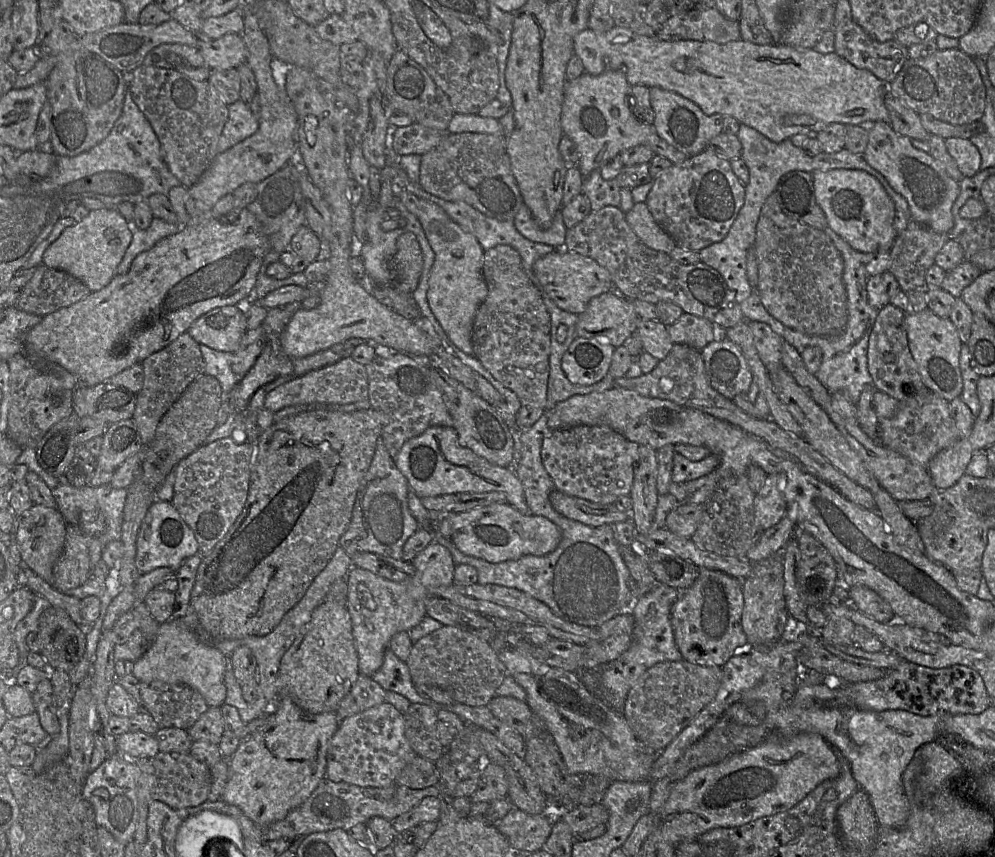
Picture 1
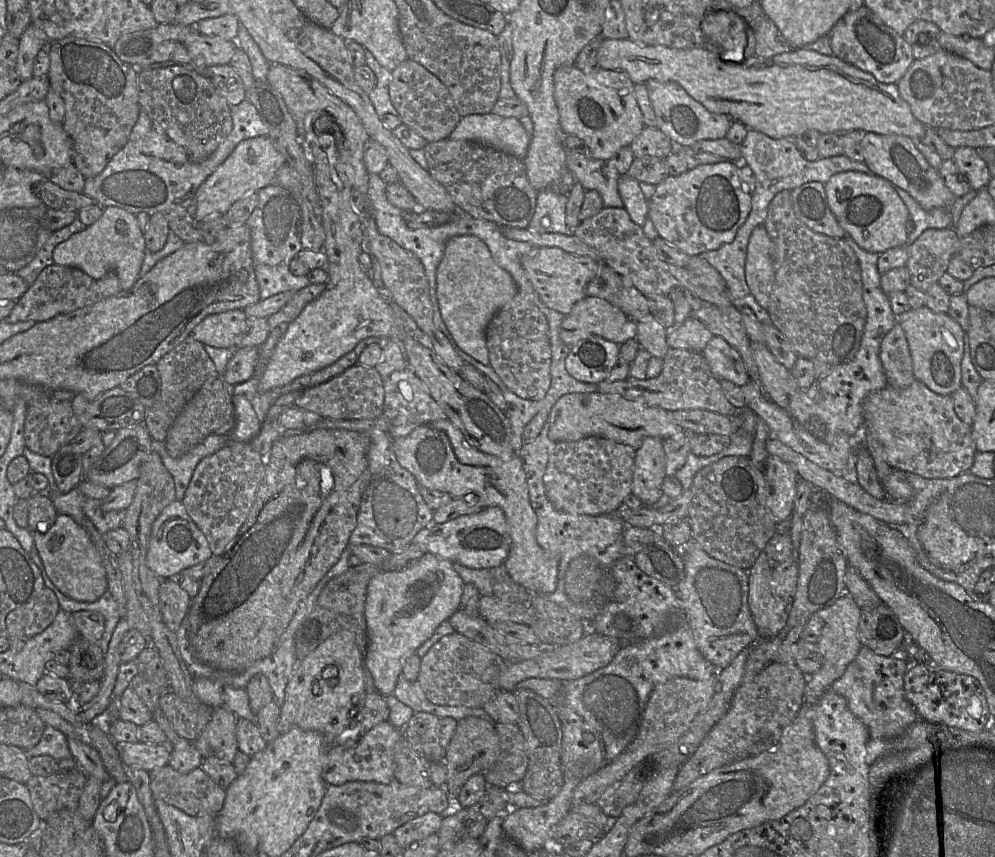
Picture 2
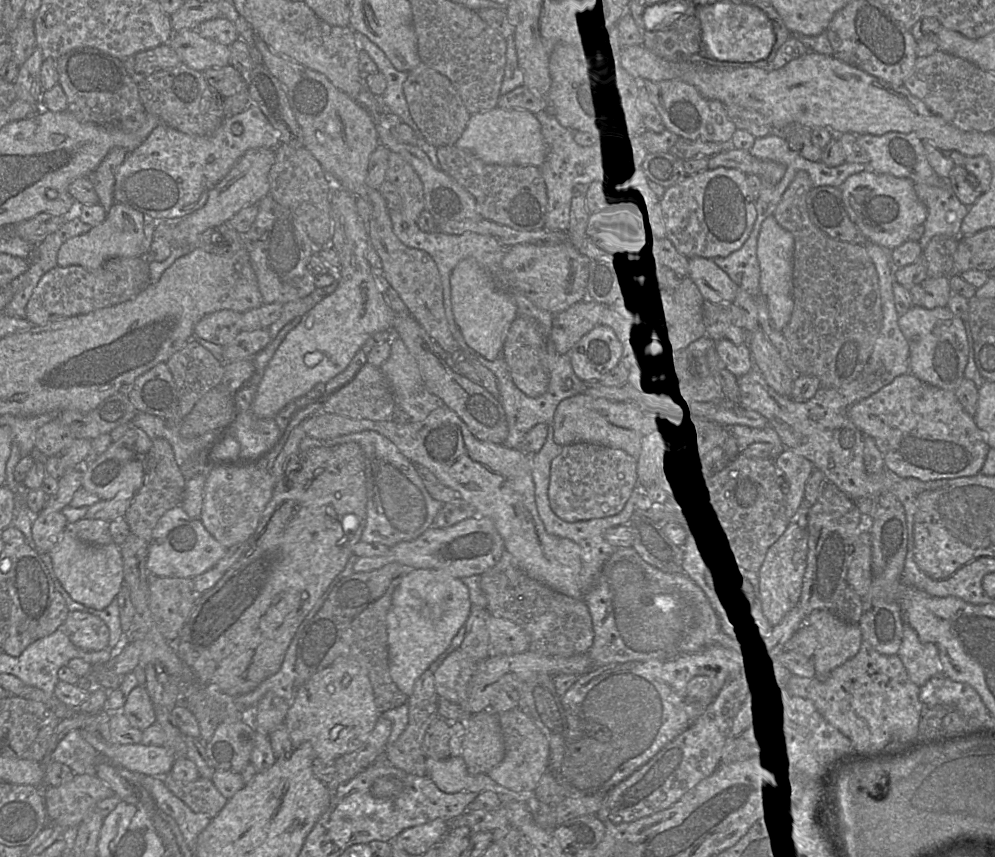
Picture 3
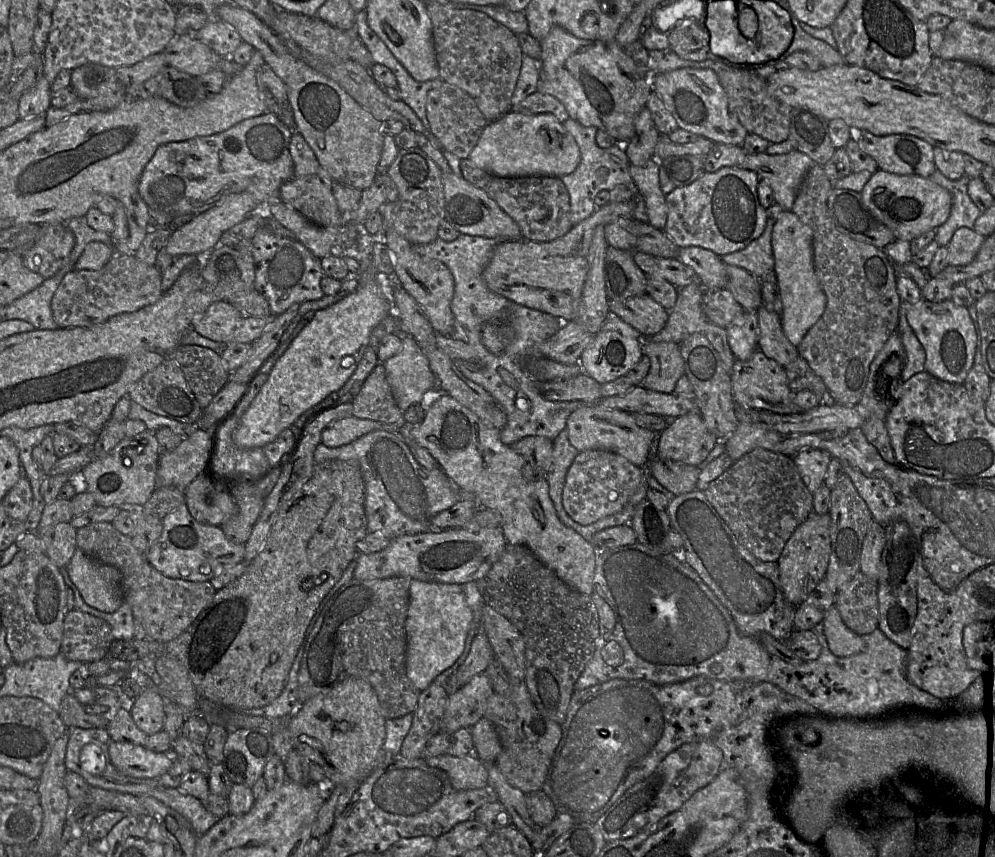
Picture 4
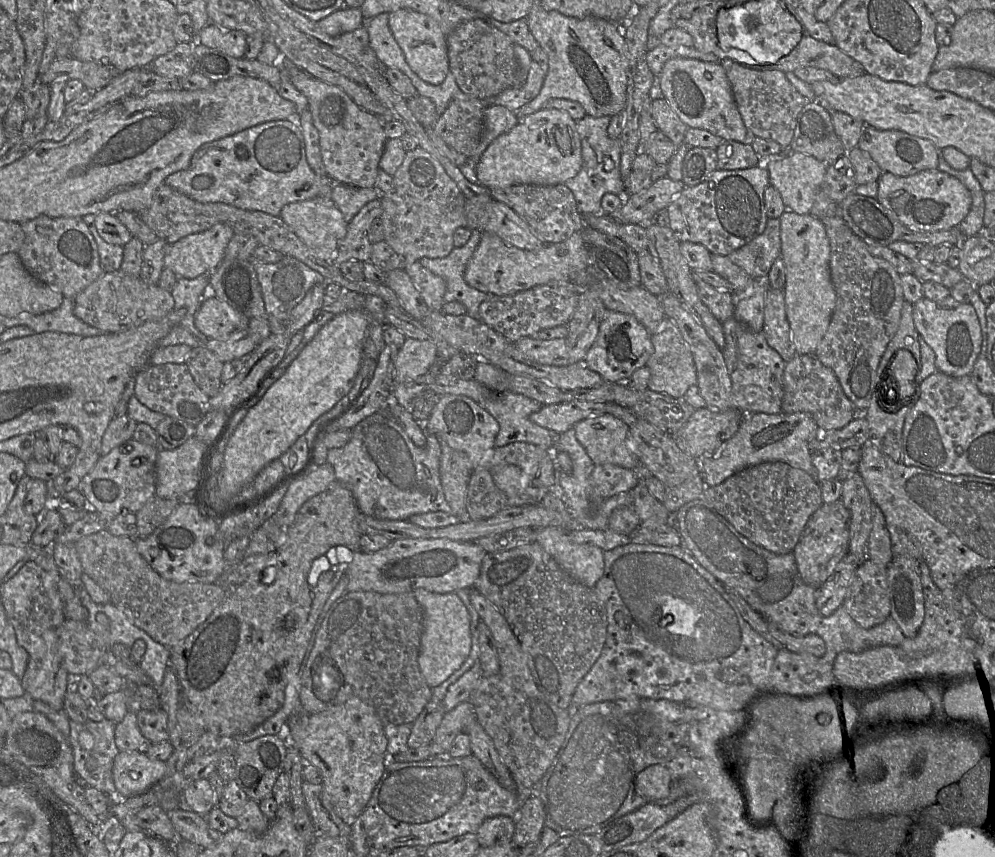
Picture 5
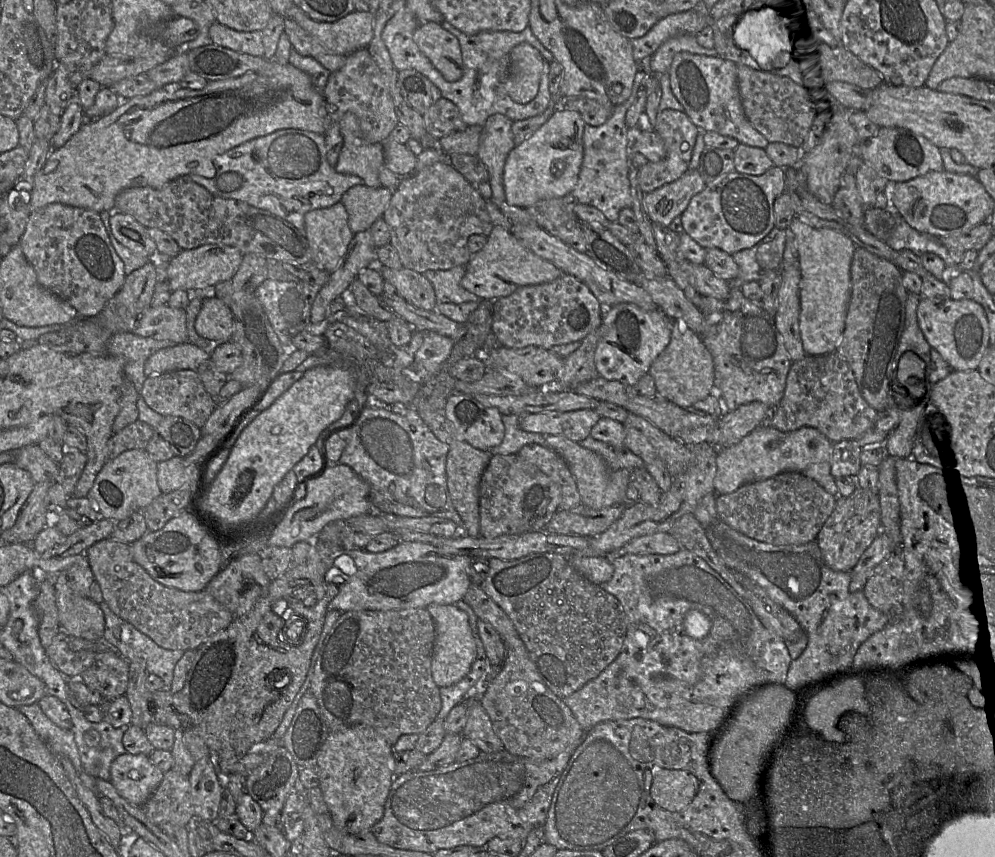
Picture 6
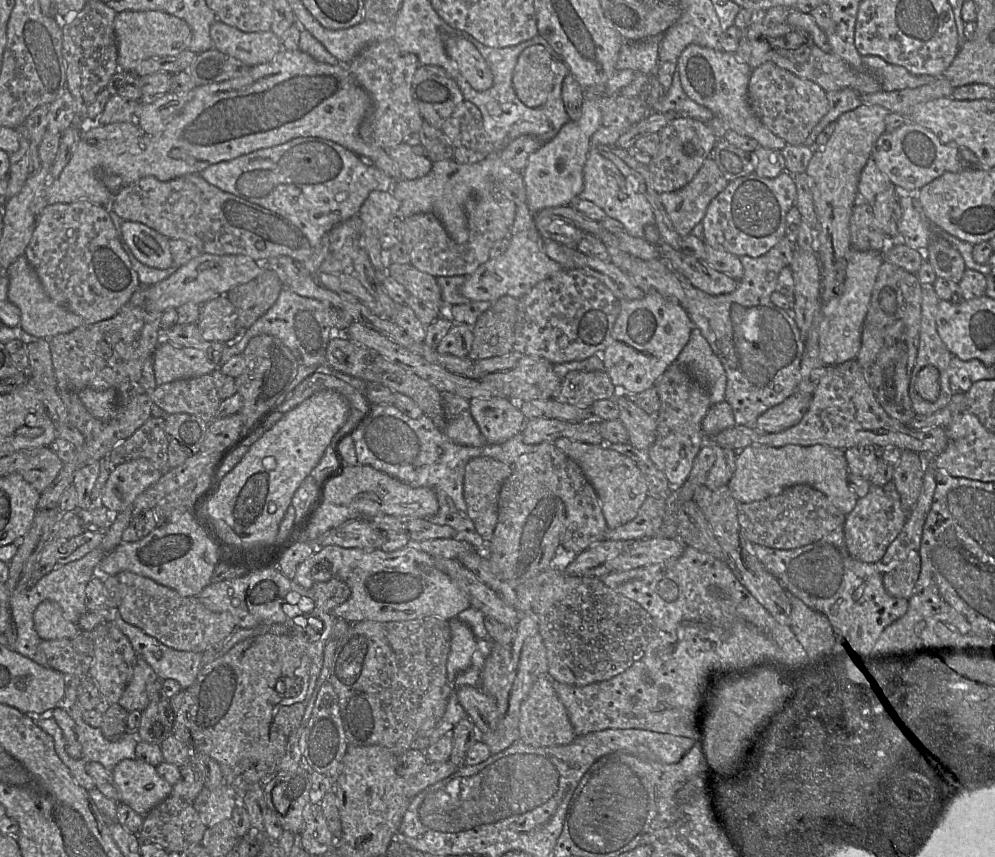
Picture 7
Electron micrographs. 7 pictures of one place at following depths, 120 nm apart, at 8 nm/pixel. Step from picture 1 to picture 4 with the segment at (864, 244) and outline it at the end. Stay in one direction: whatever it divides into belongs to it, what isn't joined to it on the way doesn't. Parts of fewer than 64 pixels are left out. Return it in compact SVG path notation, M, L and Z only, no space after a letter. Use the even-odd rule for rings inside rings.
M880 169L871 175L860 194L872 215L889 227L896 240L900 241L910 242L944 224L950 216L952 206L951 193L929 177L897 175Z

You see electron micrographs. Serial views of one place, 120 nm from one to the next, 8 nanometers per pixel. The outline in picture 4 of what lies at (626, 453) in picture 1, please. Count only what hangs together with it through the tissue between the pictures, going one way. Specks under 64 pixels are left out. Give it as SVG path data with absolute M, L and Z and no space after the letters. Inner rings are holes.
M604 450L579 452L570 466L562 493L566 513L585 526L620 512L635 493L642 476L642 468L624 457Z

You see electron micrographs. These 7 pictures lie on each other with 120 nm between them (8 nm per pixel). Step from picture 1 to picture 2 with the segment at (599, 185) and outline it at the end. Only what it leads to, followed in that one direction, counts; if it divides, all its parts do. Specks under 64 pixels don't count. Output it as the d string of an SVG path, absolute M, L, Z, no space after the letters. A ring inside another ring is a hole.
M565 148L566 165L575 181L579 182L585 191L596 190L602 197L604 208L624 208L622 198L618 191L620 174L607 165L606 160L600 160Z

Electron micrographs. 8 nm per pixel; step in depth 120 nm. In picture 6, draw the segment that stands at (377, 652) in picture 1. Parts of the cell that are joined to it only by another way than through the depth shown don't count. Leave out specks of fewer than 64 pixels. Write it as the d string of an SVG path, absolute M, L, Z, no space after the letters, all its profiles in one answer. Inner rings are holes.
M429 604L426 610L431 615L435 627L431 671L438 687L450 686L461 680L470 670L476 656L475 640L469 625L468 615L455 604Z

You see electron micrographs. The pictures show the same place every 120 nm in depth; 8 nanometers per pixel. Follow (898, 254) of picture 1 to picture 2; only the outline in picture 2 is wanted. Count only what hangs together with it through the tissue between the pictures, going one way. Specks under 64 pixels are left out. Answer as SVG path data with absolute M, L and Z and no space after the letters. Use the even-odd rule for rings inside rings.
M952 227L929 228L912 243L906 244L909 258L906 267L911 284L926 292L947 272L950 260L958 248L959 236Z

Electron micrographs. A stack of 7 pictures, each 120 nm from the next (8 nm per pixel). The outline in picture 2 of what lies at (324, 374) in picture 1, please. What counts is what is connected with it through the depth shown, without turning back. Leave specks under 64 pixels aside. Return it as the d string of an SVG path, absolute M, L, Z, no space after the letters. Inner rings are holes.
M358 363L325 383L303 390L294 405L329 419L375 420L383 414L384 401L384 382L376 368Z

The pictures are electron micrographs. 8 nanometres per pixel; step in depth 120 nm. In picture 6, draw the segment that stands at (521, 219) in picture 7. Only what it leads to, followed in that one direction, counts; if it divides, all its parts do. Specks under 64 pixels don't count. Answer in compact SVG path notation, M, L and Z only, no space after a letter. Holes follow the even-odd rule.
M493 114L482 127L477 157L486 166L491 186L491 200L505 202L503 172L507 157L515 147L512 133L513 121L502 114ZM494 226L484 247L473 254L466 265L461 285L483 300L496 300L522 287L551 282L563 274L554 264L526 248L508 229Z

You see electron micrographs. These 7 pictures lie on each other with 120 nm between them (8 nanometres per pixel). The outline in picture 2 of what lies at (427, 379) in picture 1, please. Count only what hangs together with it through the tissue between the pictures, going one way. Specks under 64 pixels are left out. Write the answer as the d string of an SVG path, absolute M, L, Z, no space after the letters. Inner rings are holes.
M408 367L402 371L393 372L384 381L385 401L383 414L390 421L389 435L392 439L406 437L422 424L447 419L442 407L429 393L427 385Z

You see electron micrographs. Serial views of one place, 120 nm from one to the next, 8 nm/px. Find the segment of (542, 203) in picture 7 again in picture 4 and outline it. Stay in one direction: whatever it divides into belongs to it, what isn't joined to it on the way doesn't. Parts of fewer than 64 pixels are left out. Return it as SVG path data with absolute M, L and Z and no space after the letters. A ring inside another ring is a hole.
M509 111L487 123L468 159L478 168L498 177L561 177L577 168L581 155L574 137L553 114Z

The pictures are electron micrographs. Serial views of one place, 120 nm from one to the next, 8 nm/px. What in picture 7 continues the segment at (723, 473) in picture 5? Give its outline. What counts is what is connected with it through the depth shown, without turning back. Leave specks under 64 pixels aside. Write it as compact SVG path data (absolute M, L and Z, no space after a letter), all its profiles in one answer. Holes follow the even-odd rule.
M789 444L781 447L751 445L737 451L736 468L727 486L739 503L750 503L779 495L788 487L806 484L822 492L847 515L859 498L848 486L848 474L844 449L824 444Z

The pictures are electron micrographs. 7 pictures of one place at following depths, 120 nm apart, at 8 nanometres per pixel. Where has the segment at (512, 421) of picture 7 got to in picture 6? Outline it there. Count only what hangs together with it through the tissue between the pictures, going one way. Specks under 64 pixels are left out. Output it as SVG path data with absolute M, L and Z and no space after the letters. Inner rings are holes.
M450 394L443 413L453 425L457 438L476 449L488 452L504 439L505 427L500 411L484 406L472 395Z

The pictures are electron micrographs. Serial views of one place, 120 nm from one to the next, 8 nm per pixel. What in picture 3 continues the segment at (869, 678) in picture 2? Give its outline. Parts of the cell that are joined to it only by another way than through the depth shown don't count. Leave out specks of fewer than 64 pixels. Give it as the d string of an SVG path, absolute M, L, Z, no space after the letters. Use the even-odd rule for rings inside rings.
M862 641L857 655L835 668L826 680L791 674L790 688L797 695L812 700L826 720L848 736L852 740L853 747L866 756L884 754L885 747L891 742L899 740L917 742L924 704L919 699L920 687L910 680L898 654L881 654L870 644Z

